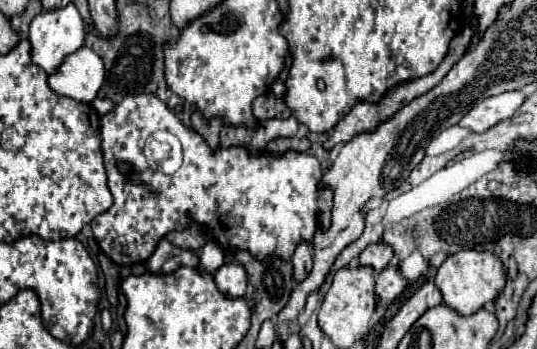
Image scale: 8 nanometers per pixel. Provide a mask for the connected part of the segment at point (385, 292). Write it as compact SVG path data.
M385 267L377 275L377 285L375 285L379 305L391 303L395 297L399 297L403 293L405 287L407 287L407 279L403 277L401 269L399 267Z

